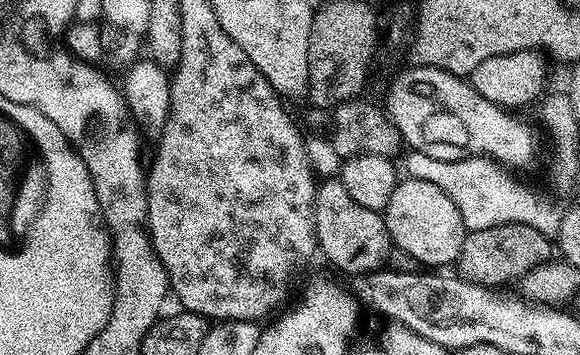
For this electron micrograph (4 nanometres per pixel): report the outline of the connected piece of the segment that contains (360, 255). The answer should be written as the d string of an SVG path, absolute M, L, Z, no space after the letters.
M340 179L320 182L313 200L313 218L317 232L317 248L337 269L348 275L364 275L382 268L391 250L389 232L381 213L355 203Z

